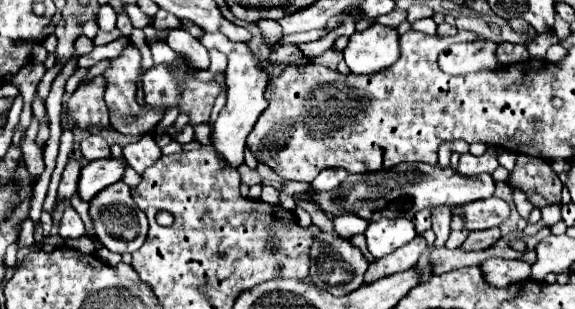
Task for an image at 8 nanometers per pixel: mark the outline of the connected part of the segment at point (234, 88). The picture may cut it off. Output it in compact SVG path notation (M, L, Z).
M204 32L200 37L200 42L210 50L216 48L228 56L228 70L226 70L226 84L228 84L228 96L226 96L226 106L220 110L214 130L212 130L212 144L228 160L228 164L240 166L244 162L244 146L246 146L246 136L256 124L258 116L264 112L268 106L266 100L266 90L270 86L270 74L260 62L258 54L246 44L246 42L232 42L220 32Z

